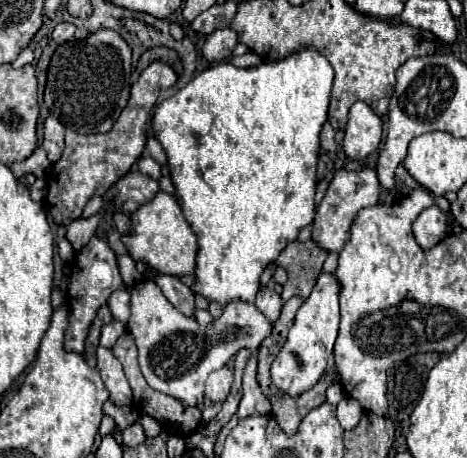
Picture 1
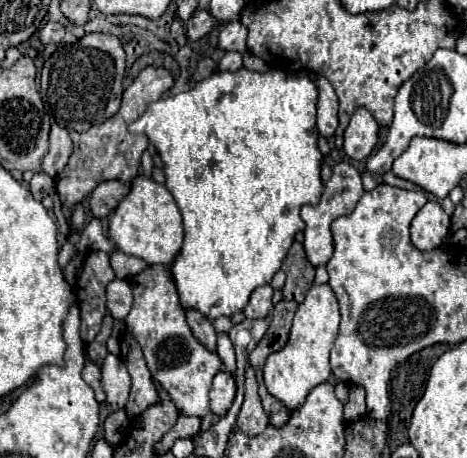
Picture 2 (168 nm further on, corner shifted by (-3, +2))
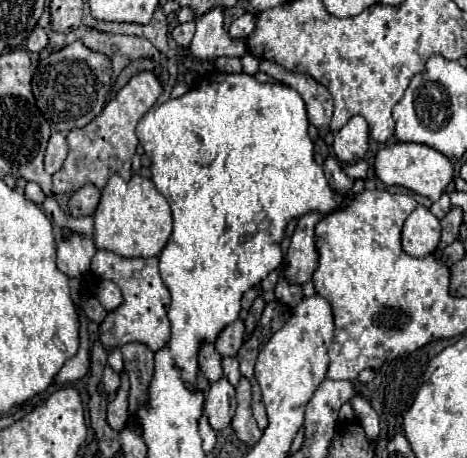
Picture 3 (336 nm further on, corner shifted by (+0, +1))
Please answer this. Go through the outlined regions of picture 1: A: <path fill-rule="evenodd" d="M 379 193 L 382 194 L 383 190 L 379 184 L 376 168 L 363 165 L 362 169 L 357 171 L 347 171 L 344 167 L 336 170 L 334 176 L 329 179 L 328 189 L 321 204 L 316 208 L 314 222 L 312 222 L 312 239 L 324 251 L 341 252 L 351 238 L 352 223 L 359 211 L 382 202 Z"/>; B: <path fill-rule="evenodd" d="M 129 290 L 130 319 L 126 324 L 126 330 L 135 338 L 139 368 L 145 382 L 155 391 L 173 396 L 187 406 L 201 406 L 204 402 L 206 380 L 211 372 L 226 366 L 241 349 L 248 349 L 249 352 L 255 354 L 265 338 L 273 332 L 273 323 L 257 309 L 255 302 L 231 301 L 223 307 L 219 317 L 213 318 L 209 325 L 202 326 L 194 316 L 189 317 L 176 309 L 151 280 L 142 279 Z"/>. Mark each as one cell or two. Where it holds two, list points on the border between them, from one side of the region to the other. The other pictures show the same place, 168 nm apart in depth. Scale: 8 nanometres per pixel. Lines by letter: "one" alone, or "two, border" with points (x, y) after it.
A: one
B: one

